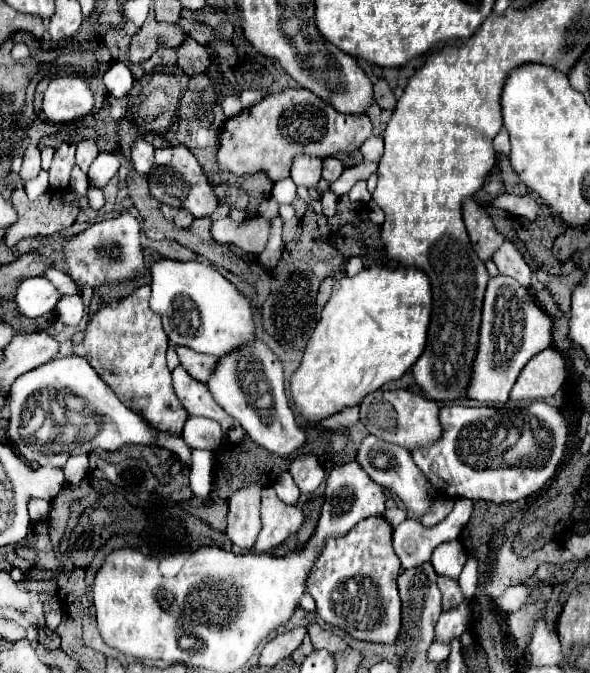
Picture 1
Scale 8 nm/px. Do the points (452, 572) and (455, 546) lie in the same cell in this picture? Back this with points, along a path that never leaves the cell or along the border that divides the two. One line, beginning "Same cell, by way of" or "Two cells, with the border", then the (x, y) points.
Same cell, by way of (452, 559)

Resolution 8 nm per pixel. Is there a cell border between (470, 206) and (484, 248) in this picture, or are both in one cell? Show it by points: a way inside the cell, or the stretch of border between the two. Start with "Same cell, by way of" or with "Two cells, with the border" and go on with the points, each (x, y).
Same cell, by way of (475, 229), (484, 246)

